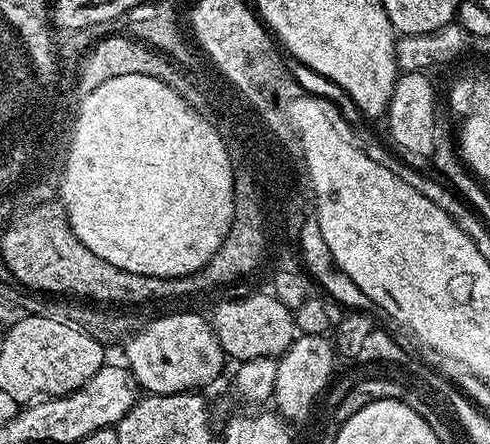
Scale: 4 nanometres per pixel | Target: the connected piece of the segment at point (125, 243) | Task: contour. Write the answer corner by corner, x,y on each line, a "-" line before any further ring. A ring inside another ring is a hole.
127,75
126,77
110,77
110,81
102,81
93,91
87,92
80,103
80,116
70,123
70,129
76,133
76,148
70,152
67,177
61,177
59,202
68,216
72,232
98,257
110,261
110,265
118,265
118,269
130,273
142,273
154,277
174,278
201,271
212,260
213,255
224,246
229,226
235,213
235,181
233,179
234,164
228,156
228,147
224,139
215,131
213,124
197,113
177,91
170,89
162,81
154,77

